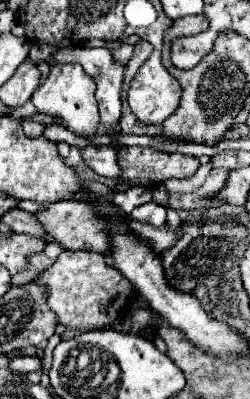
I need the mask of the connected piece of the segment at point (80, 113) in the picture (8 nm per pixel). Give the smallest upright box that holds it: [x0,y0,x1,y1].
[31,64,99,136]

